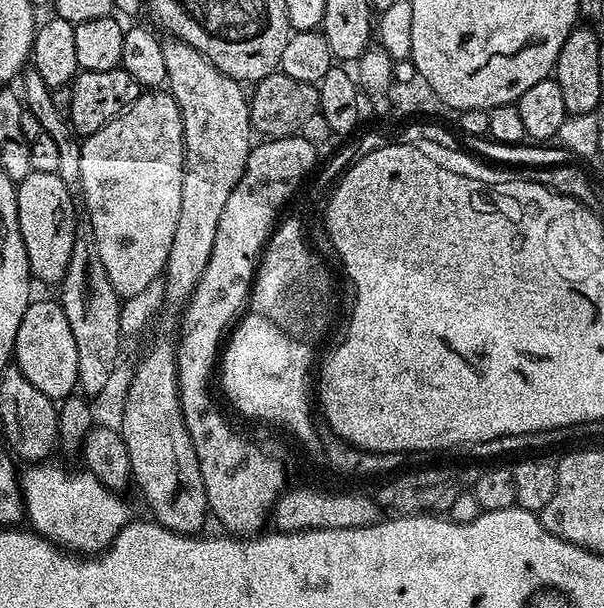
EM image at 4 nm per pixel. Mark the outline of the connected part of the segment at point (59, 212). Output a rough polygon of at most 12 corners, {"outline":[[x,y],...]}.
{"outline":[[59,174],[17,183],[31,273],[58,284],[73,256],[76,210]]}

